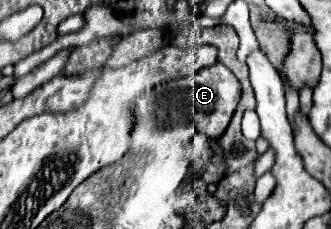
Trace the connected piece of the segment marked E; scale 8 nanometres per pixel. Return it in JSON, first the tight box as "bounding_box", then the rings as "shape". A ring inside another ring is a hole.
{"bounding_box":[154,62,240,140],"shape":[[[216,62],[208,68],[198,70],[196,74],[188,74],[184,78],[164,84],[164,92],[156,102],[158,108],[154,110],[156,128],[164,130],[168,124],[180,126],[186,122],[194,122],[198,132],[206,134],[212,140],[218,140],[222,132],[228,128],[228,122],[232,120],[238,100],[240,100],[238,78],[222,62]]]}

